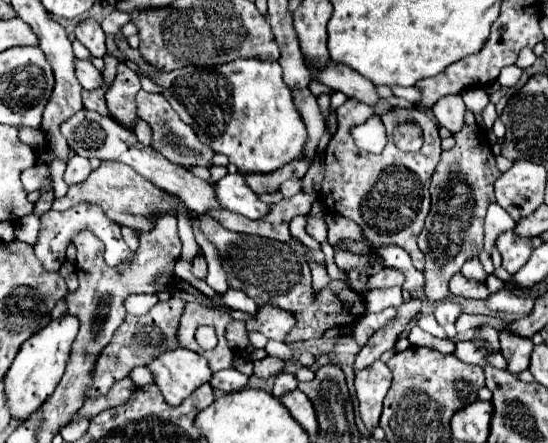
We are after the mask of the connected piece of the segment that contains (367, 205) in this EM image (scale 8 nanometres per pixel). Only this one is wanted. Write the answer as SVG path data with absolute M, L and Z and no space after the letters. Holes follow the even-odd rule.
M348 99L342 107L338 107L338 131L330 139L326 151L324 151L324 163L326 163L326 177L322 181L320 201L334 213L344 215L348 219L354 219L368 239L376 245L382 243L394 243L408 251L412 257L414 267L418 271L424 271L422 267L422 251L416 245L416 239L424 227L424 219L430 211L430 175L434 173L434 167L438 165L438 155L442 153L440 147L440 135L438 125L434 119L430 119L422 109L400 109L394 113L380 115L386 133L388 133L388 145L382 153L366 153L356 147L350 129L364 123L368 117L376 115L374 109L370 109L364 103L358 103L356 99ZM400 123L414 123L422 129L424 145L416 153L402 151L394 145L394 129Z

